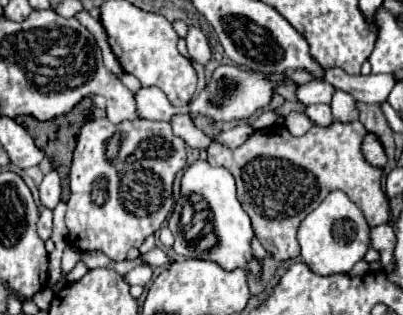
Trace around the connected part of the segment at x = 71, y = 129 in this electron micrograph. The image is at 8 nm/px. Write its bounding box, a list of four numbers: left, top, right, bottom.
[16,99,92,201]

